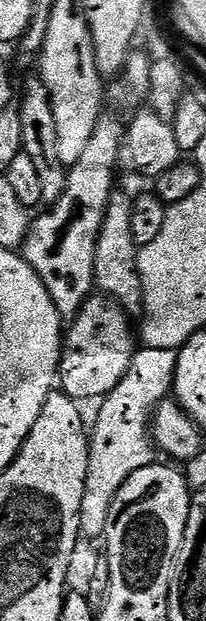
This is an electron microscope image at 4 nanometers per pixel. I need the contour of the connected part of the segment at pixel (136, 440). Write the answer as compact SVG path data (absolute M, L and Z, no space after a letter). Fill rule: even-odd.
M143 346L136 351L125 378L108 396L102 397L95 424L90 425L89 470L85 478L85 498L81 502L80 533L87 538L102 537L109 524L109 514L121 486L137 470L156 463L153 443L153 417L160 404L172 395L179 354L176 350L153 350Z

